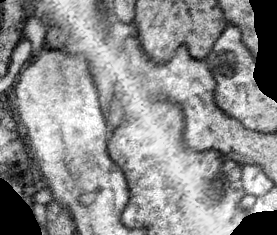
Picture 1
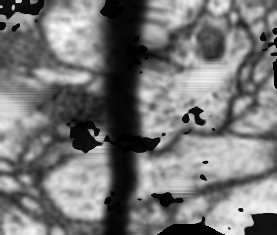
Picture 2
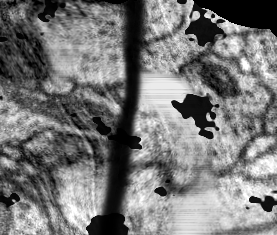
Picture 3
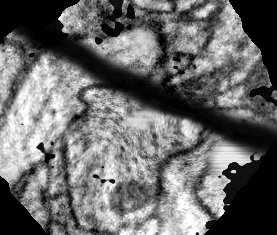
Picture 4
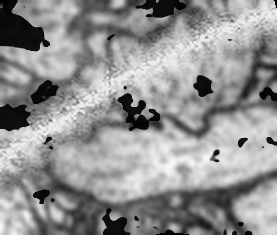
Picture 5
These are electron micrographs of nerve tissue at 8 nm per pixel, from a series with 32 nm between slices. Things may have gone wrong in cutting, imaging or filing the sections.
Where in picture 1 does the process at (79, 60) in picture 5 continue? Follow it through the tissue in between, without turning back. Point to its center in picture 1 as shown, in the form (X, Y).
(180, 7)

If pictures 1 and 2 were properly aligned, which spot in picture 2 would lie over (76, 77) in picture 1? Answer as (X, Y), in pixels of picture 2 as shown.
(78, 166)

